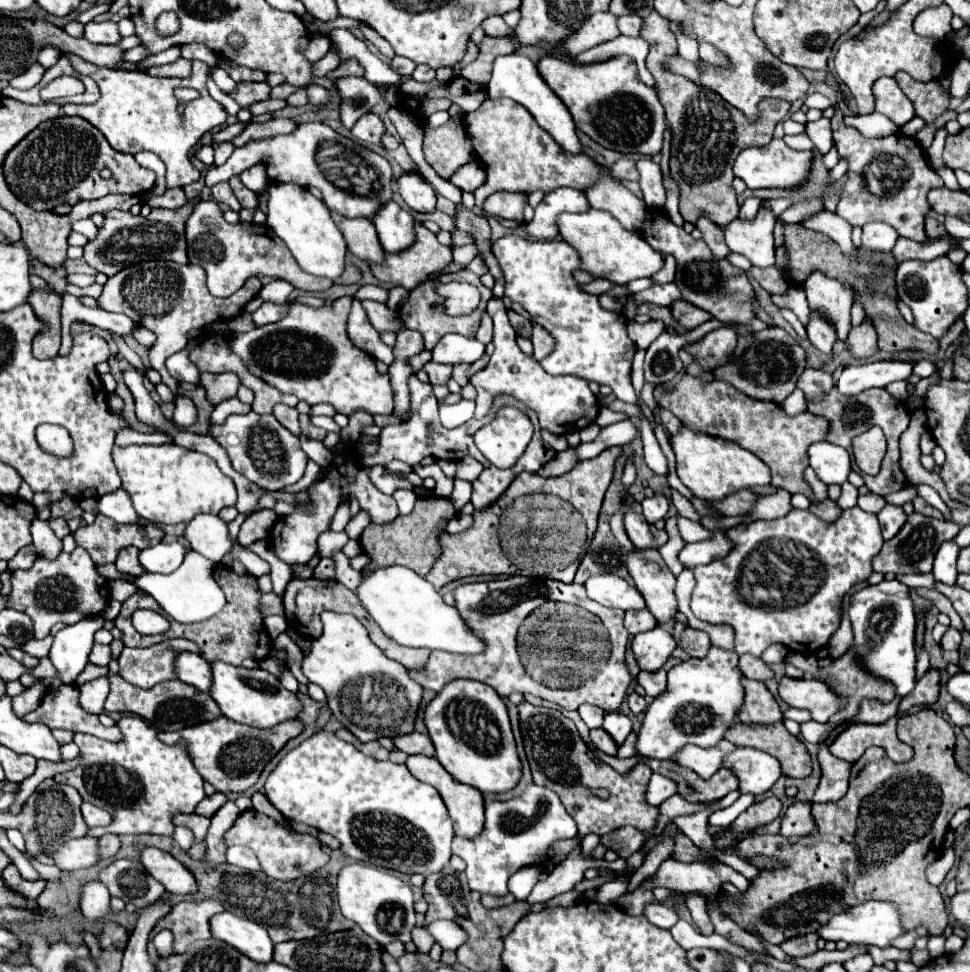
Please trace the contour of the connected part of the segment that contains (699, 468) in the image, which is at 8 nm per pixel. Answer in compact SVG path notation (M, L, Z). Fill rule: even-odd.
M683 427L677 435L673 435L671 445L677 457L679 479L699 499L713 503L713 501L723 501L723 497L729 497L739 489L771 485L769 467L757 455L743 449L741 445L735 445L733 441L723 441L721 437L695 433Z

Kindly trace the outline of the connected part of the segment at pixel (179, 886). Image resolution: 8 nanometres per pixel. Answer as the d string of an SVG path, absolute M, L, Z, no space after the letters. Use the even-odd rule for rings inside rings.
M147 847L141 853L141 863L167 889L167 893L193 895L197 891L195 875L171 853L157 847Z

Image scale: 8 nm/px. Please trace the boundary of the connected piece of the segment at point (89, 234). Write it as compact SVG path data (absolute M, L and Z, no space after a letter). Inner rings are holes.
M83 219L83 221L75 221L73 223L73 231L77 231L77 233L83 233L89 241L93 239L93 237L97 237L97 227L95 227L95 223L91 223L91 219Z

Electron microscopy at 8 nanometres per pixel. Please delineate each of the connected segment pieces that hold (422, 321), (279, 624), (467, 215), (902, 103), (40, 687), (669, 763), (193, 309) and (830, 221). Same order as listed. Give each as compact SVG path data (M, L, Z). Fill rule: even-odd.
M461 269L461 271L457 271L457 273L441 273L441 275L437 275L437 281L439 281L439 283L447 283L447 281L465 281L465 283L471 283L471 285L475 285L475 287L481 291L481 303L479 303L479 309L475 309L471 315L451 317L451 315L445 313L443 301L441 297L439 297L439 293L435 291L435 285L431 285L429 281L423 281L423 285L417 285L417 287L409 293L409 299L403 303L403 307L399 309L399 315L401 315L403 323L405 323L405 327L417 329L417 331L423 333L425 349L429 349L429 351L431 351L431 349L437 345L437 341L439 341L443 335L447 335L447 333L459 333L459 335L465 335L465 337L473 339L475 333L477 333L477 329L479 329L481 315L485 313L485 305L487 305L487 301L489 301L491 295L493 295L491 289L483 287L481 281L479 281L479 277L477 277L475 273L471 273L469 269Z
M269 615L269 617L265 617L263 625L265 625L265 629L267 629L267 633L269 633L271 639L275 639L281 631L287 629L287 621L285 621L285 617L279 617L279 615Z
M461 209L461 211L455 213L455 227L473 233L479 245L487 243L487 241L489 241L489 235L491 235L487 217L485 217L485 215L475 215L475 213L469 211L469 209Z
M879 77L873 83L873 95L875 95L875 111L889 117L897 127L905 125L915 117L909 97L899 89L893 77Z
M37 681L33 687L25 689L25 693L13 697L13 713L15 713L17 717L25 717L27 713L35 711L37 705L39 705L39 701L43 699L43 693L45 693L45 691L47 691L45 685L43 685L41 681Z
M645 759L647 765L655 773L661 773L673 781L679 783L679 791L685 799L693 803L707 803L713 799L723 799L729 791L739 787L739 779L731 769L719 769L711 779L699 777L695 771L681 767L679 763L672 760Z
M143 261L137 265L129 265L117 275L113 275L105 283L103 293L97 299L101 309L123 313L157 335L157 343L149 351L151 367L161 373L163 383L173 393L177 393L177 381L167 373L165 359L185 347L191 331L203 329L215 321L227 321L237 317L261 289L261 281L257 277L249 277L237 293L221 299L209 293L205 281L207 281L205 271L193 263L181 265L171 261Z
M829 209L819 211L813 217L807 217L801 221L803 227L809 227L813 231L821 231L827 237L835 239L841 245L841 251L849 257L855 255L855 245L851 243L851 225L843 219L839 219L835 213L831 213Z

